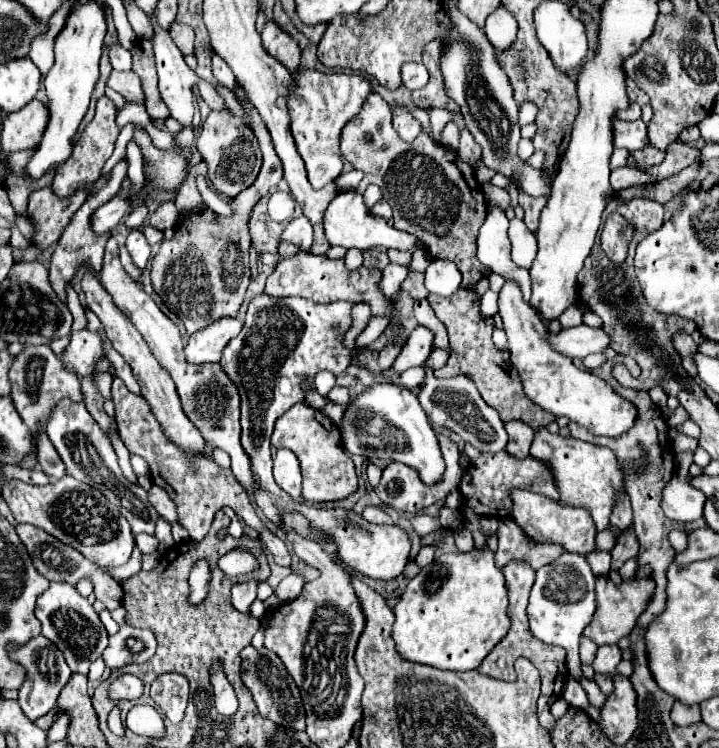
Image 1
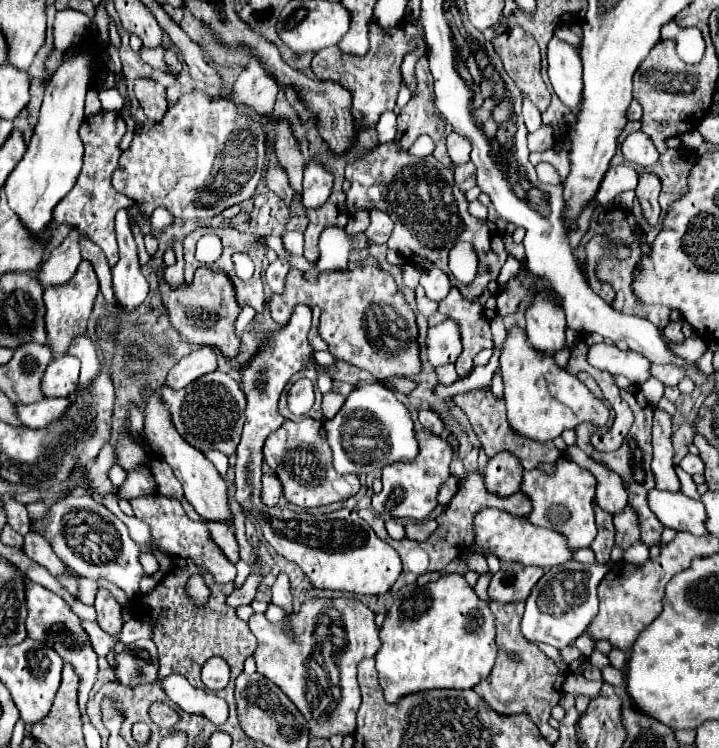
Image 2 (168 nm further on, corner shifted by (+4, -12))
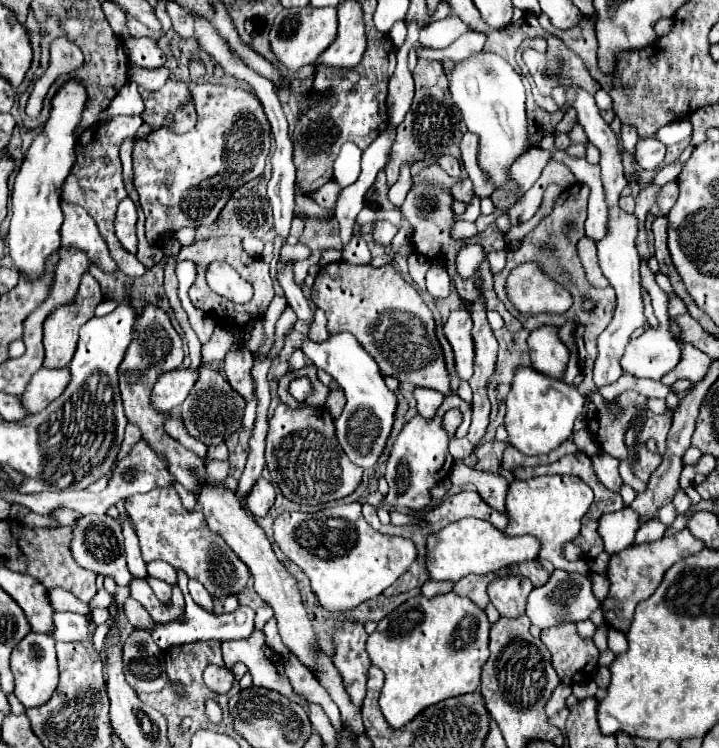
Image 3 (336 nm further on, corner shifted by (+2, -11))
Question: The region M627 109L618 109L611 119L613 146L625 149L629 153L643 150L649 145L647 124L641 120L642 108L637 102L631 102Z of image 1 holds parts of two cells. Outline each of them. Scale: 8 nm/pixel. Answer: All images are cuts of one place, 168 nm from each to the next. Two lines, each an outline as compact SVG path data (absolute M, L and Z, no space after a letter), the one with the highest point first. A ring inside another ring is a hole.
M631 102L628 105L627 109L618 109L615 113L615 117L619 120L624 120L624 122L631 122L634 120L640 120L642 115L642 108L637 102Z
M613 117L611 125L615 148L625 149L627 152L634 154L649 145L647 124L644 124L641 119L624 122L624 120Z

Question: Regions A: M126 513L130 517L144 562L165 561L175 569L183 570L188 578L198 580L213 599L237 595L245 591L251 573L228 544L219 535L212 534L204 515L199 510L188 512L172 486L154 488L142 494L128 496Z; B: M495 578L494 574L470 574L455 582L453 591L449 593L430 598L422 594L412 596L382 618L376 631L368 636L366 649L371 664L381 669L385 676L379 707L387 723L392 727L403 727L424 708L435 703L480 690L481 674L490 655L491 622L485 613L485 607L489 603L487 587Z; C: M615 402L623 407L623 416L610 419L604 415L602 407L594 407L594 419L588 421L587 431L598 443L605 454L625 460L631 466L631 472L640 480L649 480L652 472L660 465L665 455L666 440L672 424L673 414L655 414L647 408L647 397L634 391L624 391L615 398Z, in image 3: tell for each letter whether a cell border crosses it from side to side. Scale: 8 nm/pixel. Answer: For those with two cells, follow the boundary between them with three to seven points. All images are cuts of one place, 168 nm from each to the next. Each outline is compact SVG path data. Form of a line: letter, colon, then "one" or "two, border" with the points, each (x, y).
A: one
B: two, border (453, 592), (468, 596), (484, 608)
C: one

